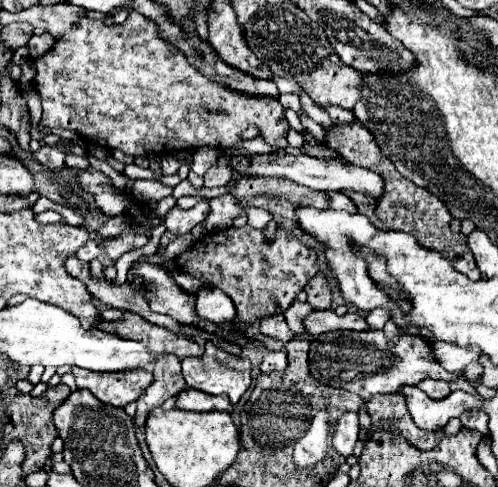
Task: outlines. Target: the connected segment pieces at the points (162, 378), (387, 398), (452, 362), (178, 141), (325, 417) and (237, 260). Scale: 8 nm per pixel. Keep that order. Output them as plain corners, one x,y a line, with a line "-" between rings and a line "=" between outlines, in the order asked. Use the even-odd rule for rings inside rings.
160,356
152,372
154,372
154,382
136,400
138,410
136,410
134,422
142,430
144,430
144,422
148,420
148,412
152,412
152,408
156,406
162,406
168,398
176,396
176,392
180,392
186,386
182,368
176,356
=
400,392
372,396
366,408
374,426
388,432
400,432
412,446
420,450
436,448
436,442
444,438
442,428
436,428
436,432
424,432
422,428
416,428
412,416
408,416
408,408
=
420,328
420,336
428,338
432,344
432,352
436,356
436,360
448,370
448,372
462,372
462,376
470,382
478,380
482,374
482,366
478,362
480,356
480,348
460,348
456,344
448,344
448,342
440,342
436,340
428,330
=
132,10
128,14
128,20
124,24
112,24
112,26
106,26
102,20
92,20
92,18
84,18
78,22
78,30
70,36
62,36
60,40
56,40
56,44
50,48
48,54
44,54
42,58
38,58
34,62
36,66
36,76
34,76
34,84
36,84
36,90
40,94
40,100
42,100
42,108
44,108
44,114
42,114
42,120
40,120
40,128
48,126
48,128
66,128
66,130
74,130
80,138
84,138
86,142
90,144
96,144
96,146
102,146
102,148
118,148
122,150
124,154
132,154
132,156
150,156
150,158
160,158
162,156
162,150
166,154
172,154
176,150
192,150
192,148
204,148
204,146
212,146
212,148
218,148
218,150
232,150
238,142
242,142
242,134
246,128
250,126
256,126
258,128
258,136
264,138
266,144
274,146
274,148
288,148
288,130
290,130
290,124
284,116
284,106
272,98
272,96
256,96
256,94
246,94
246,92
236,92
220,82
214,82
210,80
208,76
204,76
200,70
196,70
188,58
184,56
184,52
180,52
174,44
170,44
168,40
160,38
158,34
158,26
154,20
142,16
140,12
=
320,410
314,416
308,432
296,442
296,446
294,446
294,462
300,468
314,468
316,464
320,464
326,458
330,438
332,438
330,412
=
252,226
228,228
206,236
206,244
196,244
176,258
184,272
200,276
206,284
220,288
228,294
238,310
240,326
284,312
306,282
318,272
316,254
302,244
300,238
288,232
276,232
274,242
268,244
262,230

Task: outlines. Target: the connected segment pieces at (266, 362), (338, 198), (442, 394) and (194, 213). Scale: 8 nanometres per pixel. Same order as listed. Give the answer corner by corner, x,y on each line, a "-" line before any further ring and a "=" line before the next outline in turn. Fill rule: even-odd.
280,350
280,352
268,352
268,354
264,356
262,364
260,364
260,372
264,372
264,374
270,374
270,372
274,372
274,370
284,372
284,370
288,368
286,362
288,362
288,360
286,360
286,352
284,352
284,350
=
330,192
330,200
332,200
332,208
340,208
340,210
346,210
350,214
356,212
354,202
346,194
342,194
342,192
=
422,380
416,386
420,390
424,390
432,400
440,400
440,398
446,398
450,394
450,386
444,380
=
200,200
194,208
190,210
182,210
178,206
170,208
164,216
164,222
166,222
166,228
172,232
172,234
186,234
190,232
196,224
200,224
206,214
210,212
210,206
206,200

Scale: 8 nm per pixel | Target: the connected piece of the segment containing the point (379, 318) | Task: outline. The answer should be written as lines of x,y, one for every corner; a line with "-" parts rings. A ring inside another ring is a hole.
372,310
372,312
366,316
366,322
368,322
370,328
382,330
384,324
388,322
388,318
390,318
390,312
386,312
386,310

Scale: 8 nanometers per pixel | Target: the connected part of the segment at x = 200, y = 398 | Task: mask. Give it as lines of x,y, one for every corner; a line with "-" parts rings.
194,388
182,390
176,396
176,408
180,410
192,410
192,412
210,412
210,410
226,410
232,412
232,404
228,396
212,396
208,392
200,392

